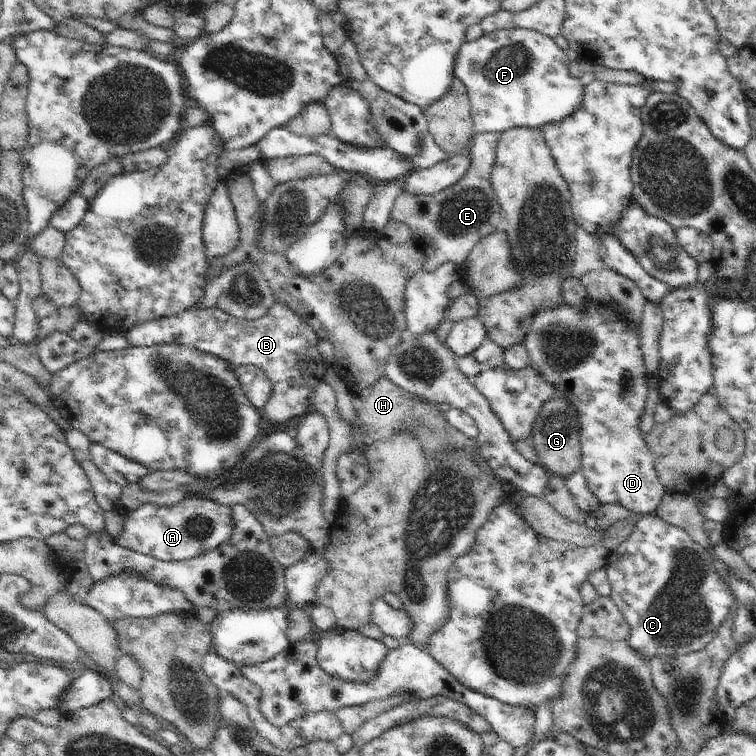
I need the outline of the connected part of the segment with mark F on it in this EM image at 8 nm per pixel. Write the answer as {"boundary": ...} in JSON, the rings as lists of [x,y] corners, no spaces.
{"boundary":[[[522,27],[464,41],[456,54],[454,74],[468,90],[474,132],[502,133],[514,126],[541,128],[574,114],[584,104],[584,86],[578,77],[570,76],[564,51],[545,33]]]}

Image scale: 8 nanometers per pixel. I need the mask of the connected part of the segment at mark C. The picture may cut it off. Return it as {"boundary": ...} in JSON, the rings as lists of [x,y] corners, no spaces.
{"boundary":[[[655,512],[638,520],[631,536],[612,550],[601,573],[610,582],[609,596],[630,625],[626,644],[646,660],[655,656],[682,656],[704,648],[716,636],[728,614],[736,613],[738,606],[732,589],[718,576],[708,549],[695,542],[682,528],[662,520]]]}

